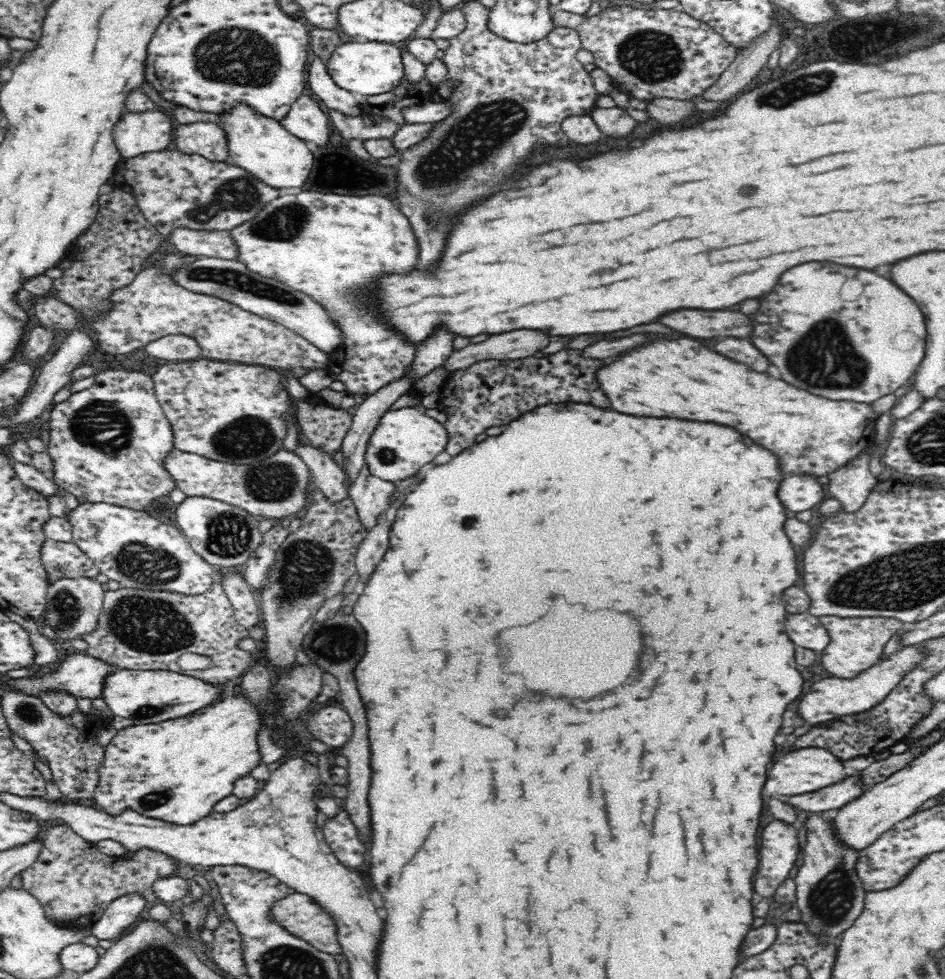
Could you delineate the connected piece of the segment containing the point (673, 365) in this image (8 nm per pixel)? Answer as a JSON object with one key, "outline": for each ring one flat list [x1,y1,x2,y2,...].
{"outline":[[680,338,680,340,654,340,654,342,648,342,642,344,640,348,634,348,630,354,622,354,618,358,614,358,610,364,602,366,598,372,596,372,596,380,600,384,600,388,606,392,610,404,614,410,618,412,624,412,624,414,634,414,634,416,676,416,676,418,686,418,686,420,712,420,712,422,718,422,718,424,728,424,728,426,734,426,736,430,740,430,742,434,750,436,754,442,758,442,760,446,776,452,776,456,780,458,782,462,782,470,788,474,809,474,820,476,827,476,838,470,838,468,844,467,855,456,861,454,861,452,869,451,875,444,875,425,874,420,877,418,877,413,872,410,872,405,860,402,854,402,848,400,826,400,826,398,820,398,820,396,814,396,810,392,804,392,804,390,798,390,790,384,786,384,784,380,776,380,776,378,770,378,768,374,760,374,760,372,754,372,750,370,748,366,744,364,738,364,734,360,728,360,726,356,722,354,716,354,712,350,708,350,700,340,692,340,692,338]]}

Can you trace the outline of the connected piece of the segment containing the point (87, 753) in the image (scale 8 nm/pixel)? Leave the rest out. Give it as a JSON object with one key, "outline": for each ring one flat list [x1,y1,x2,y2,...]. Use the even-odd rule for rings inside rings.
{"outline":[[18,691,5,692,1,703,4,715,13,732,21,736,28,744,32,745,37,754,52,771,53,781,60,789,63,799,70,802,88,800,93,798,96,785,99,781,99,766,104,760,106,748,97,743,98,730,108,725,108,718,103,718,96,709,92,708,88,714,81,714,79,708,70,717,60,717,56,712,44,705,40,697,24,695]]}

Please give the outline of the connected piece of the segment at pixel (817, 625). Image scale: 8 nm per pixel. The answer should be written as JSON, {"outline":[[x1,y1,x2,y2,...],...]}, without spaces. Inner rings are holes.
{"outline":[[809,612,790,614,786,620,786,632,790,640,802,648,808,648,817,653,823,652,829,643,828,631,819,621,819,617]]}

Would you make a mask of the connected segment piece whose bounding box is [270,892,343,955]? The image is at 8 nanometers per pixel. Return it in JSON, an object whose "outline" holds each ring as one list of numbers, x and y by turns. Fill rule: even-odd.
{"outline":[[292,892,272,904,272,921,278,921,286,931,310,943,321,952,343,953,336,936,336,923,312,897]]}

